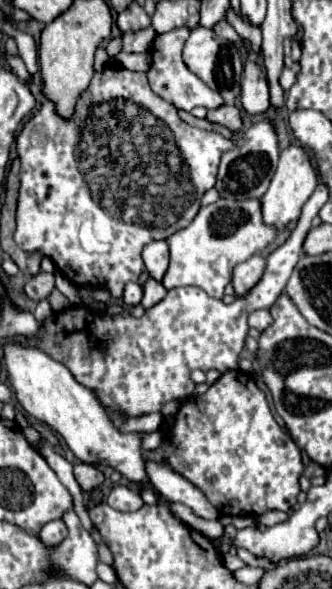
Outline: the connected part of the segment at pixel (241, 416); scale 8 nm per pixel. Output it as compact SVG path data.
M240 371L224 373L204 395L190 397L180 405L176 413L172 431L164 437L162 447L158 451L144 451L144 459L166 459L180 475L192 481L198 489L204 491L208 501L218 509L220 515L260 515L270 509L292 511L296 505L296 497L300 493L298 479L304 471L302 453L290 435L282 431L276 423L264 391L254 383L254 379Z

